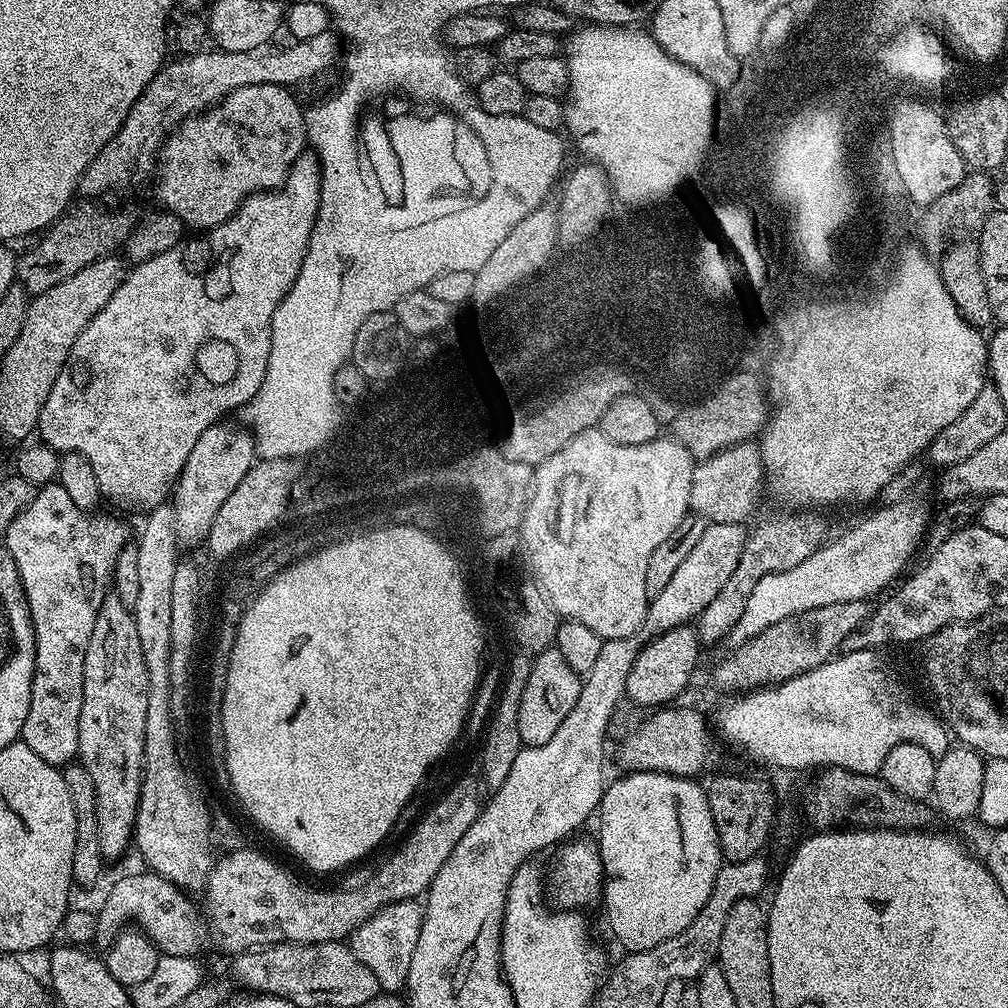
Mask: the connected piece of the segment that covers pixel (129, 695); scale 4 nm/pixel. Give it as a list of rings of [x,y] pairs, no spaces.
[[[114,594],[105,595],[90,646],[86,646],[82,718],[78,718],[78,760],[94,782],[98,806],[98,834],[105,861],[112,862],[134,840],[136,807],[144,775],[144,735],[148,679],[138,642],[138,626],[127,608]]]

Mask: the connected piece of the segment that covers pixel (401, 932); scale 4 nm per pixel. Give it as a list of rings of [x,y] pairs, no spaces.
[[[403,900],[397,904],[387,904],[381,912],[376,912],[352,931],[352,952],[358,962],[362,962],[362,966],[366,966],[370,974],[374,974],[374,978],[378,978],[385,993],[399,993],[407,985],[410,962],[414,958],[414,946],[418,946],[418,934],[422,930],[423,921],[424,910],[421,901]]]

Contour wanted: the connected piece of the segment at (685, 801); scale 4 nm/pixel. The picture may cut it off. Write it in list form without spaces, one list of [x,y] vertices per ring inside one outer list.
[[[628,772],[621,780],[616,780],[607,785],[604,797],[600,799],[598,809],[598,821],[600,820],[600,836],[598,835],[598,847],[600,861],[604,867],[604,883],[602,885],[602,905],[608,915],[608,924],[616,935],[618,943],[628,952],[641,952],[658,946],[658,942],[666,942],[666,938],[674,938],[674,934],[682,934],[694,918],[698,918],[698,910],[706,906],[706,902],[712,893],[712,887],[716,881],[716,875],[722,863],[718,834],[714,830],[714,822],[708,805],[708,793],[703,787],[696,785],[695,779],[686,776],[672,776],[668,772]]]

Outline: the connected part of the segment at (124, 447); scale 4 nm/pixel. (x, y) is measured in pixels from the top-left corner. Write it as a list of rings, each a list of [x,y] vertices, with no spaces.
[[[305,150],[294,162],[284,185],[271,192],[255,192],[247,196],[240,209],[230,219],[217,228],[207,229],[203,234],[196,234],[191,239],[185,238],[174,250],[166,250],[166,254],[158,254],[146,262],[135,265],[125,275],[122,286],[114,290],[114,298],[94,314],[90,326],[78,334],[78,342],[68,355],[62,374],[54,382],[50,390],[50,398],[46,398],[46,406],[42,406],[38,436],[57,454],[75,454],[87,460],[90,470],[94,470],[94,478],[98,478],[100,495],[112,504],[121,504],[124,508],[144,508],[151,510],[165,503],[164,491],[173,487],[180,471],[186,466],[186,458],[190,458],[190,450],[194,450],[194,442],[202,438],[202,430],[211,424],[223,421],[227,412],[235,408],[251,405],[258,394],[262,382],[266,378],[266,366],[270,358],[272,345],[272,315],[284,300],[288,291],[296,285],[298,274],[304,265],[311,232],[316,225],[316,215],[320,209],[320,158],[315,151]]]

